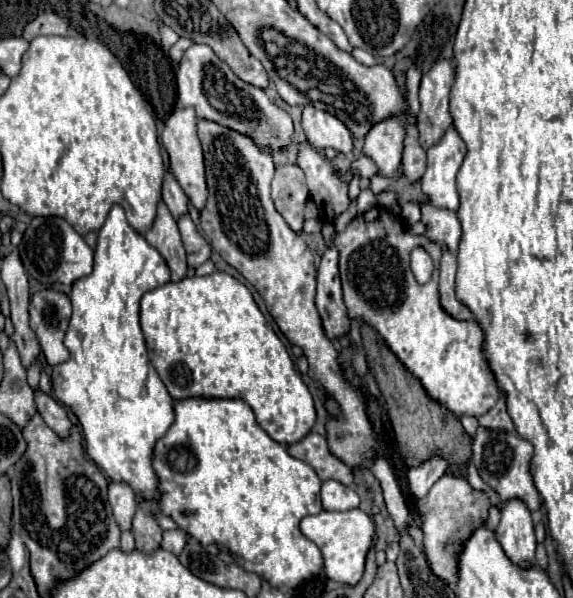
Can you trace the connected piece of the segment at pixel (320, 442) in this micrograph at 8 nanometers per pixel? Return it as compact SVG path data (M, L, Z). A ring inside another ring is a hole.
M310 432L300 442L290 444L288 446L288 452L294 458L310 464L316 470L316 474L320 476L320 480L334 478L334 480L338 480L338 482L342 482L346 486L350 486L354 482L354 474L352 474L350 466L344 464L340 458L336 458L330 452L326 438L320 436L320 434Z

